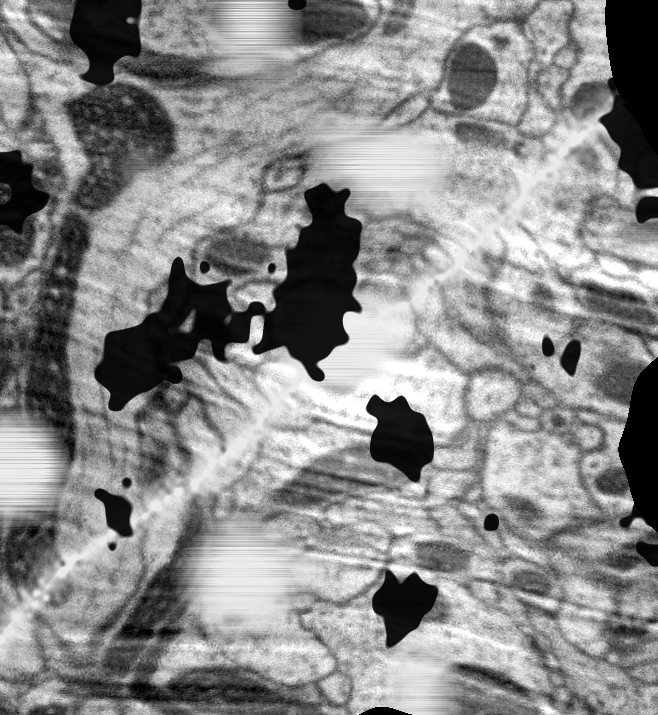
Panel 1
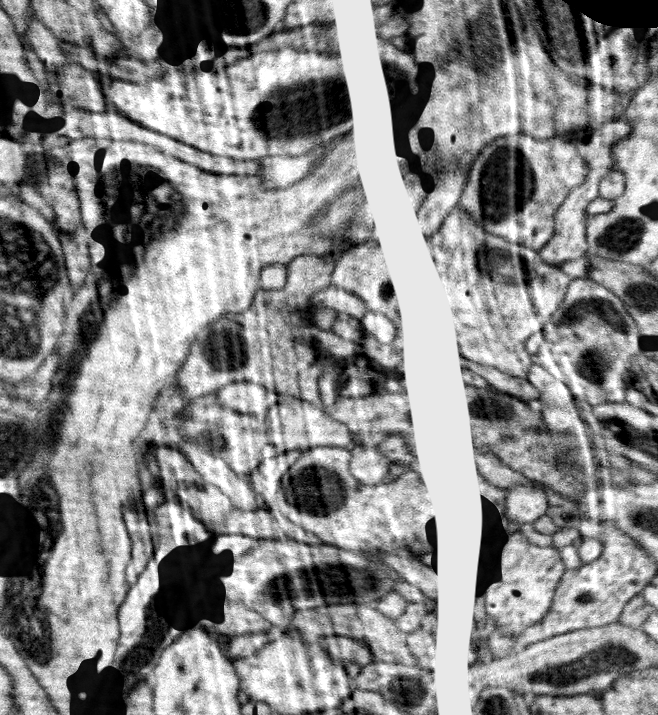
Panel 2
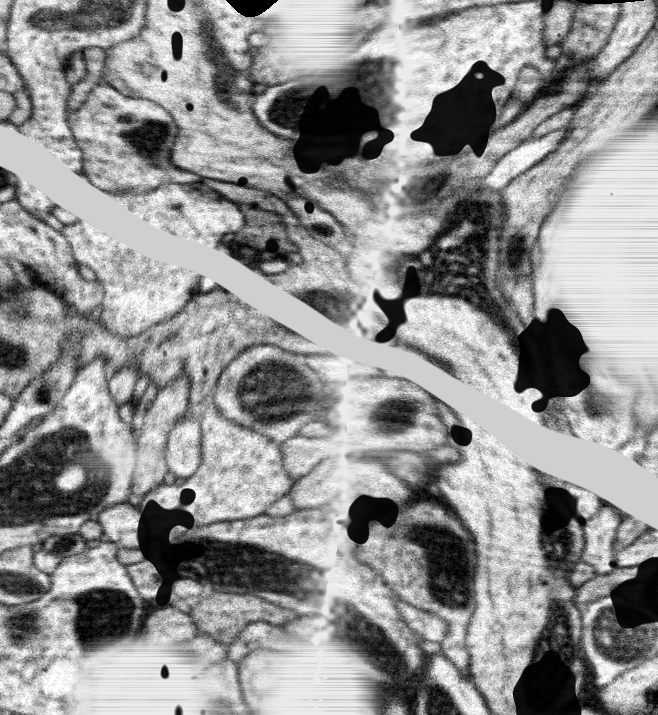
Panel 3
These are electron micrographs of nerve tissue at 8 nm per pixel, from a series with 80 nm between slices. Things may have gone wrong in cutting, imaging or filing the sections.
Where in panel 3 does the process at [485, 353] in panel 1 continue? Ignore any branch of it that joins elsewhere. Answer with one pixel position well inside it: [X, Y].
[150, 470]

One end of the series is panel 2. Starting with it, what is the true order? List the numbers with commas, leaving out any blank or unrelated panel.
2, 1, 3

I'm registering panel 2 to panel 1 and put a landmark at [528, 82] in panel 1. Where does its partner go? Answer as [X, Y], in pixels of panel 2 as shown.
[564, 208]

